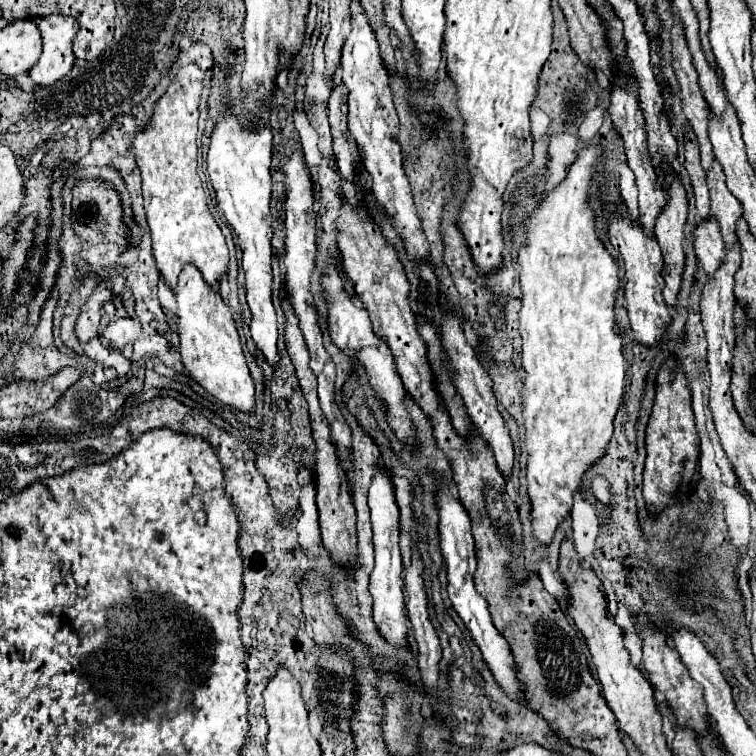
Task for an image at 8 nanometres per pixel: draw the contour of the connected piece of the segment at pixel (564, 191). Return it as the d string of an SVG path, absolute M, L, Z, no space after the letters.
M598 147L580 151L576 163L570 167L566 179L544 201L534 205L522 221L526 231L526 245L520 247L520 289L522 309L518 331L522 337L522 369L526 371L522 387L522 415L524 415L524 443L528 453L526 481L532 503L532 537L548 545L556 527L568 517L574 503L574 493L580 491L582 477L592 465L606 455L612 439L612 421L620 407L624 393L624 357L622 339L616 333L614 299L618 289L618 265L604 249L594 231L594 211L588 205L588 191L592 185L594 165L600 159Z

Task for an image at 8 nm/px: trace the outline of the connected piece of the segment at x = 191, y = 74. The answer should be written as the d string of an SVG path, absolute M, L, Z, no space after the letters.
M190 63L182 67L166 93L154 103L154 113L146 127L132 137L136 165L142 173L144 209L152 231L156 267L170 287L174 287L174 279L178 279L178 271L186 261L194 263L210 285L218 285L222 273L228 271L226 239L206 205L202 181L196 171L198 97L202 81L204 71L198 65Z

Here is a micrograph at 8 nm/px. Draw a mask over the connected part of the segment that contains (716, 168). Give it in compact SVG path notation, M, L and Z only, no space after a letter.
M714 161L706 173L706 185L710 189L710 213L718 219L724 243L730 247L730 243L736 239L736 221L742 215L742 205L728 191L722 175L722 165L718 161Z

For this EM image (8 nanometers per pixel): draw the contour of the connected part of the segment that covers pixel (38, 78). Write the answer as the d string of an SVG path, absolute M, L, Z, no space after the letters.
M46 15L34 19L34 23L42 35L42 55L28 75L36 85L52 85L74 65L72 39L78 21L66 15Z

